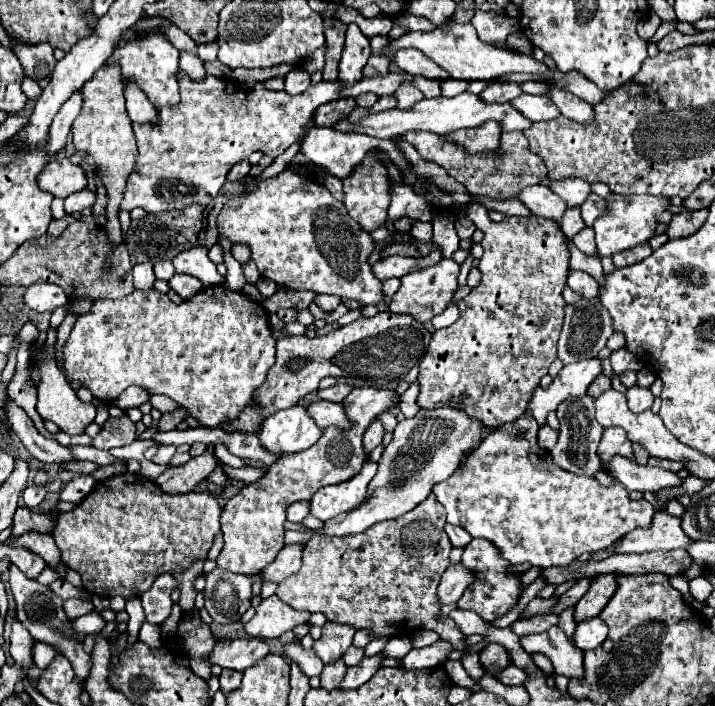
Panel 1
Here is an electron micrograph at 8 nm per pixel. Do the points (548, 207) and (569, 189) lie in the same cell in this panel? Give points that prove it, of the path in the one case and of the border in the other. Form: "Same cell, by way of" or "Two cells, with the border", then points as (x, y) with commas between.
Two cells, with the border (550, 187), (550, 189), (553, 190), (555, 194), (557, 194), (557, 196), (563, 197), (563, 200), (566, 200), (568, 202), (568, 208)

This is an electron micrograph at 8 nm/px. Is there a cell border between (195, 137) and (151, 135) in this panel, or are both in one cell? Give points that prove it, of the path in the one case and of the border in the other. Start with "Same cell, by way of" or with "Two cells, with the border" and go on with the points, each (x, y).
Same cell, by way of (173, 137)

